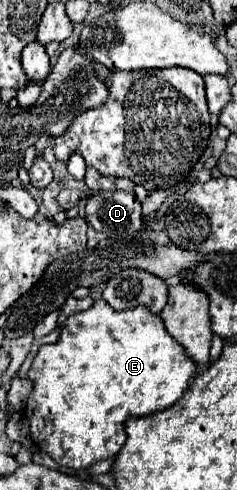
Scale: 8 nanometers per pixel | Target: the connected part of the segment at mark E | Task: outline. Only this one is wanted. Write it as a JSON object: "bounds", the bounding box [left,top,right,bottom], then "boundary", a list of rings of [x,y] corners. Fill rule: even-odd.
{"bounds":[24,299,196,469],"boundary":[[[98,299],[90,309],[72,313],[66,319],[56,345],[42,345],[38,349],[28,371],[32,393],[26,401],[24,417],[30,423],[30,435],[40,451],[48,453],[60,467],[86,469],[102,459],[116,457],[126,443],[126,419],[168,409],[180,399],[194,373],[196,365],[192,365],[184,349],[164,333],[158,315],[148,313],[144,307],[114,311],[104,299]]]}

